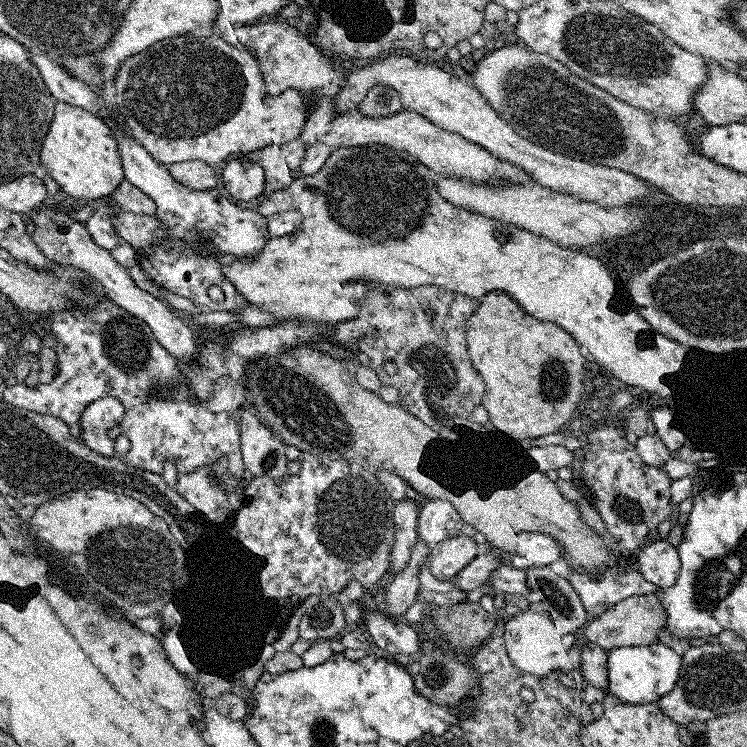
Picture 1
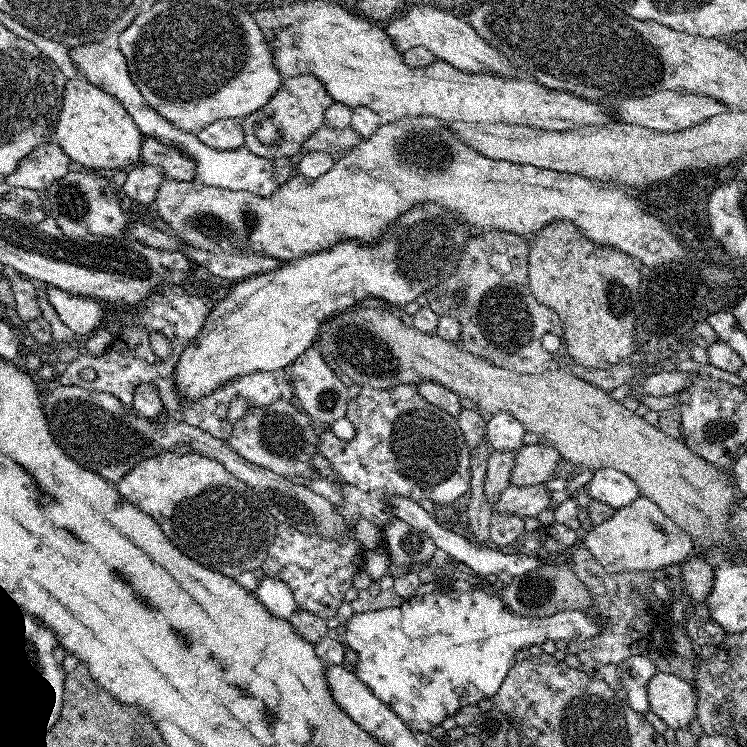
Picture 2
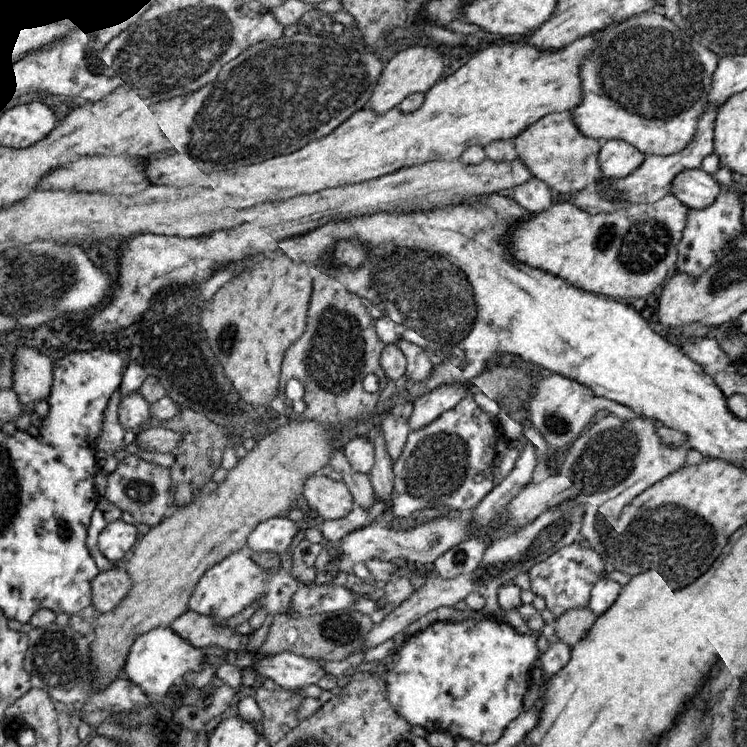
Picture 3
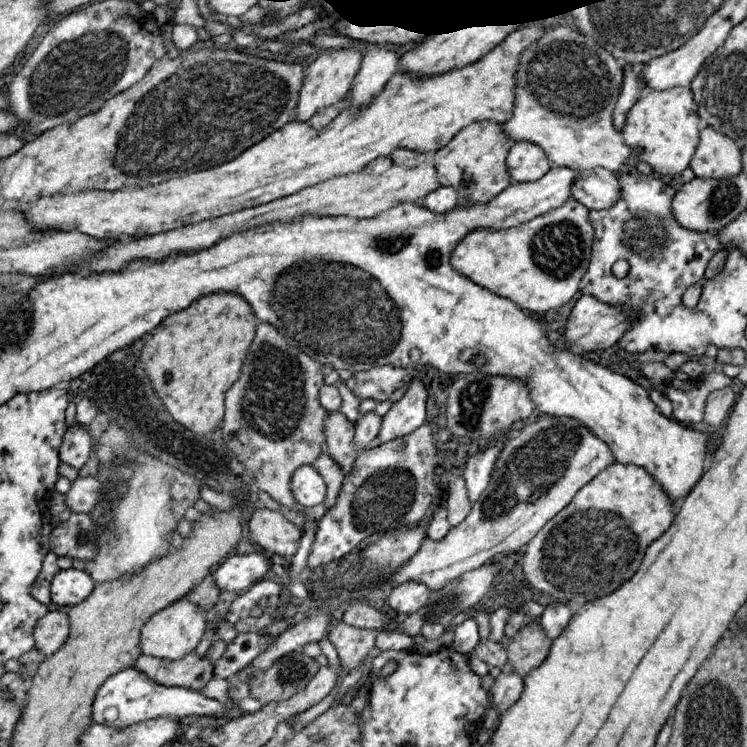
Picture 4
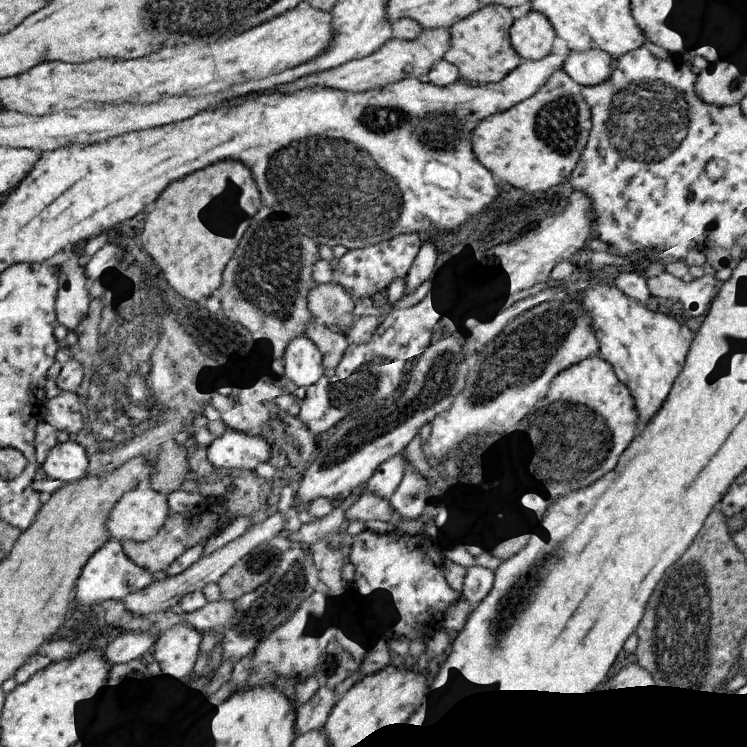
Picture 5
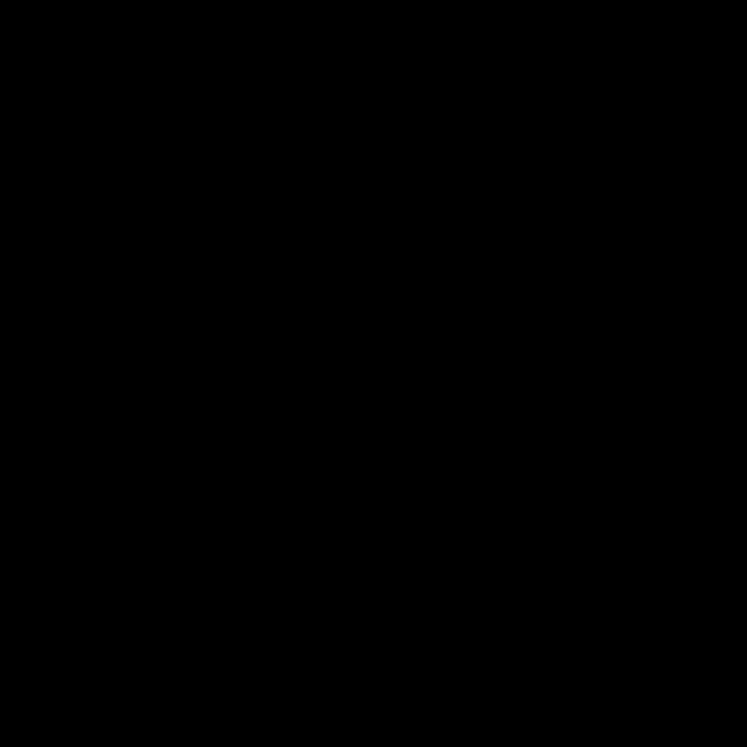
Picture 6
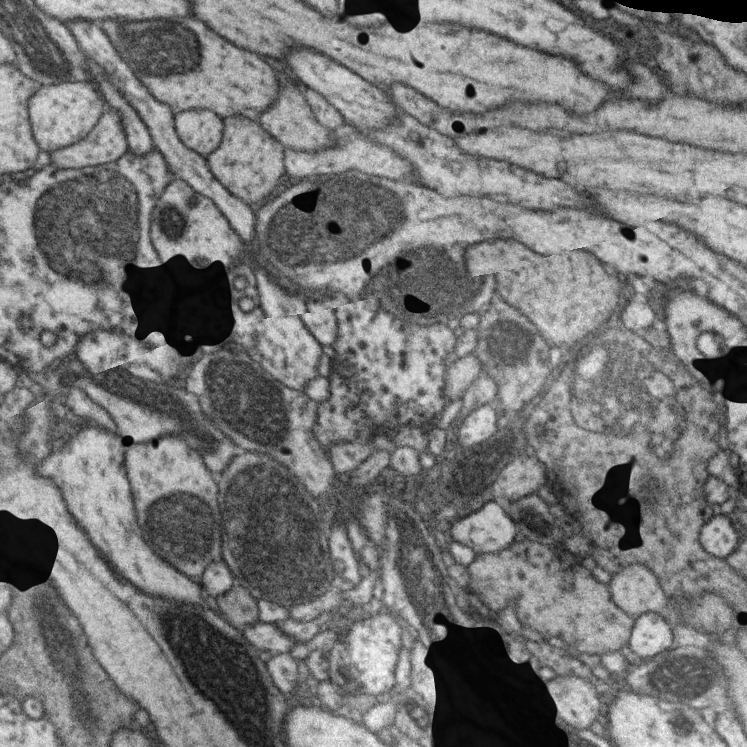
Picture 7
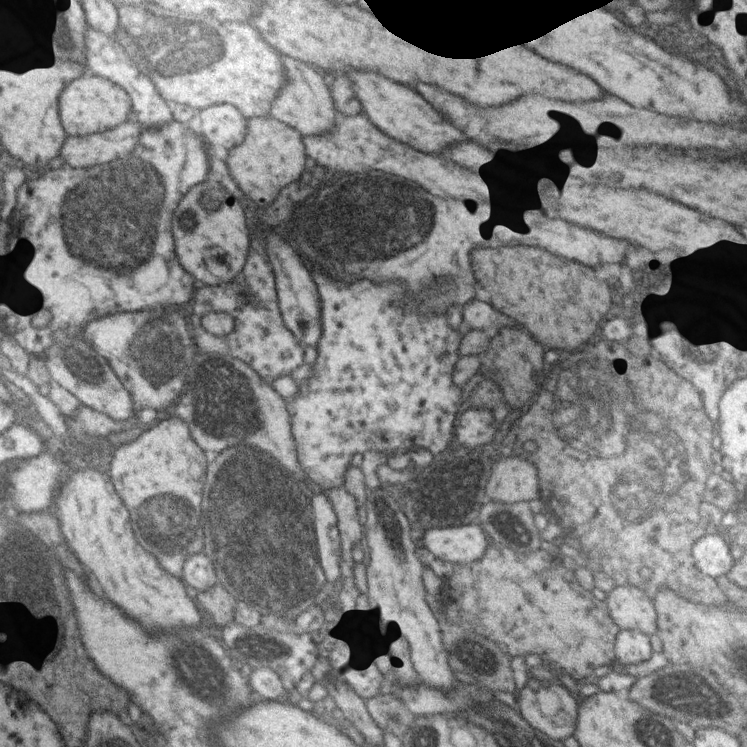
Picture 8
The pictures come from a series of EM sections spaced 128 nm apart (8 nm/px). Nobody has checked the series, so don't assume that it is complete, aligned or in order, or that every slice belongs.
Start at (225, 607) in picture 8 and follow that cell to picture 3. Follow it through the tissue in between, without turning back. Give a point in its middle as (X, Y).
(570, 626)

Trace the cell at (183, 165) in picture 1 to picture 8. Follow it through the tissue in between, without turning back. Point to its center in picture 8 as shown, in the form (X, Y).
(223, 128)

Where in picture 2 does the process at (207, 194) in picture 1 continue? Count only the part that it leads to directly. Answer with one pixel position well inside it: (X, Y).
(237, 170)

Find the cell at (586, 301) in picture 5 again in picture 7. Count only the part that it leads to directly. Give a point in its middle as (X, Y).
(90, 469)

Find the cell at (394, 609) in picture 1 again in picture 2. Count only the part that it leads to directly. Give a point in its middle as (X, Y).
(499, 475)

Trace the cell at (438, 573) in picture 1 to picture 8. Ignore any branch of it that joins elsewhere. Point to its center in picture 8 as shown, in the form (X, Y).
(514, 480)

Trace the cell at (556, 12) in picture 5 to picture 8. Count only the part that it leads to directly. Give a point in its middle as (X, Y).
(83, 152)

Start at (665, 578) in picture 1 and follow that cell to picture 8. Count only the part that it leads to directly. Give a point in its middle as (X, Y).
(713, 556)

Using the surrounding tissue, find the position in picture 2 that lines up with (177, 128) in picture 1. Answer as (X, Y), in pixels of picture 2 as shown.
(190, 89)

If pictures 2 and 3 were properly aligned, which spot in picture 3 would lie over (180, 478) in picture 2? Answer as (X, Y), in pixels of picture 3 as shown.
(710, 492)

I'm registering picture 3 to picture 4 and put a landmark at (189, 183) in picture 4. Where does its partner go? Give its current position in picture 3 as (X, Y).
(273, 163)

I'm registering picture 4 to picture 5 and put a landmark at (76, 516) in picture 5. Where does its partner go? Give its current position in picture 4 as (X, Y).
(102, 634)

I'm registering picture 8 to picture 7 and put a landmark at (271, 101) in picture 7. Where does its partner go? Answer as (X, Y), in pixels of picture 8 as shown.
(295, 100)

